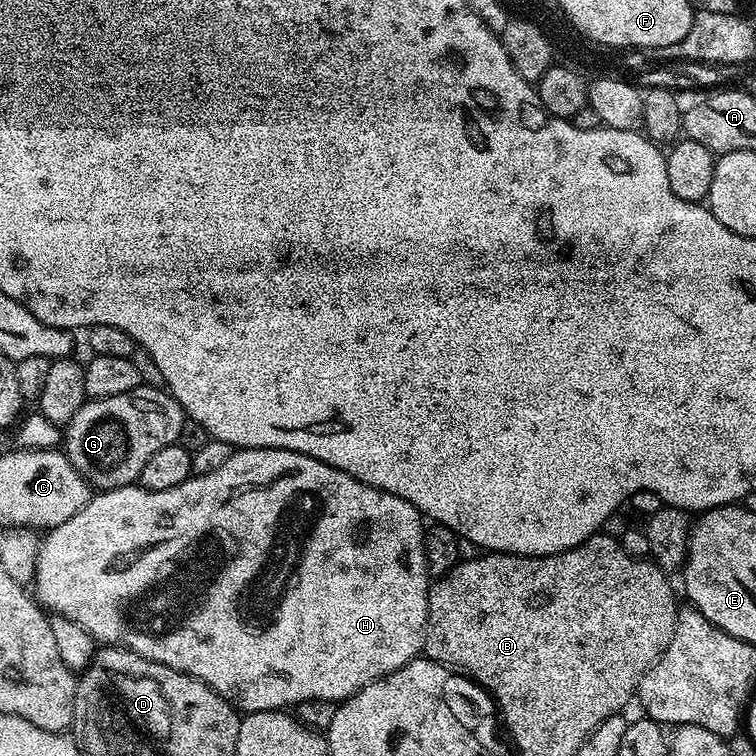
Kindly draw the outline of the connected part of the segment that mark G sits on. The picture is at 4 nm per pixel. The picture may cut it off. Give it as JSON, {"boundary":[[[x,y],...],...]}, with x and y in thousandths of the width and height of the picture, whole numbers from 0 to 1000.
{"boundary":[[[187,511],[167,521],[151,521],[146,526],[112,529],[110,537],[98,548],[82,577],[82,593],[90,608],[103,622],[110,635],[116,636],[123,647],[144,651],[152,646],[179,642],[188,627],[188,616],[214,590],[234,586],[246,552],[243,538],[221,517]]]}

